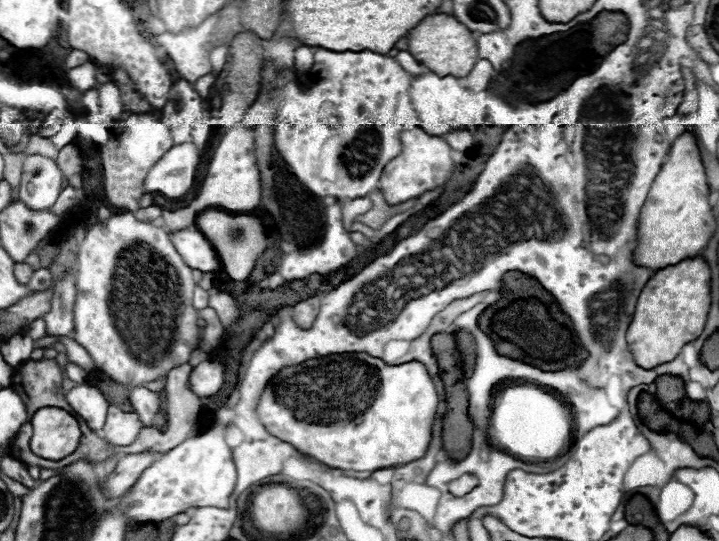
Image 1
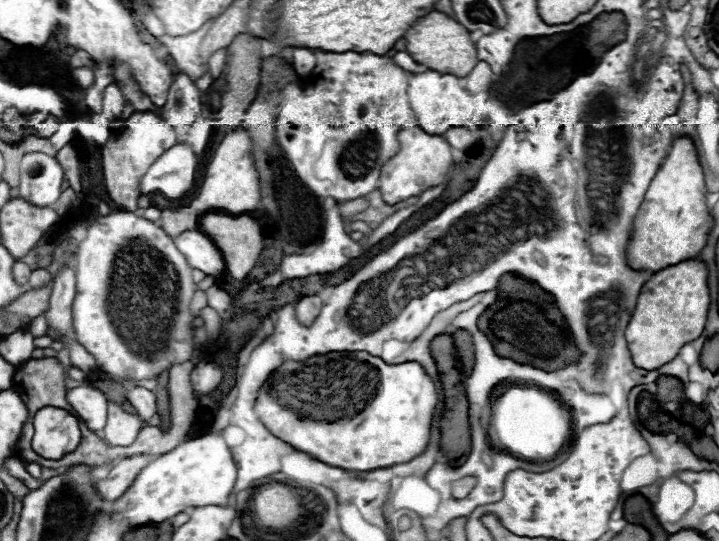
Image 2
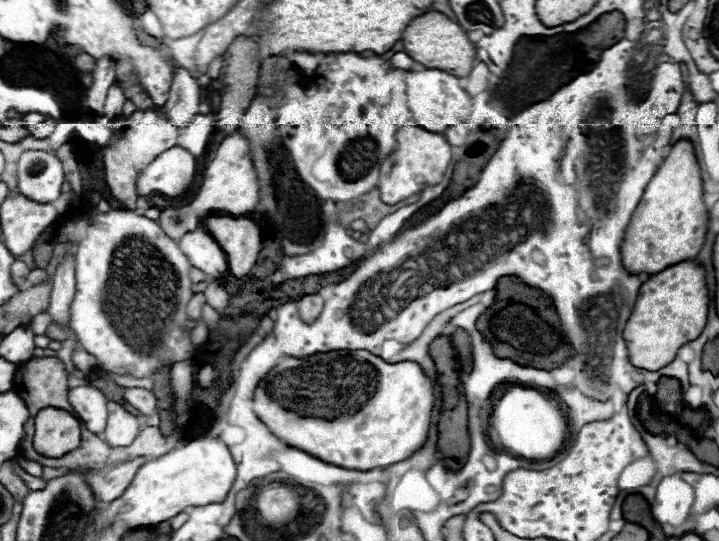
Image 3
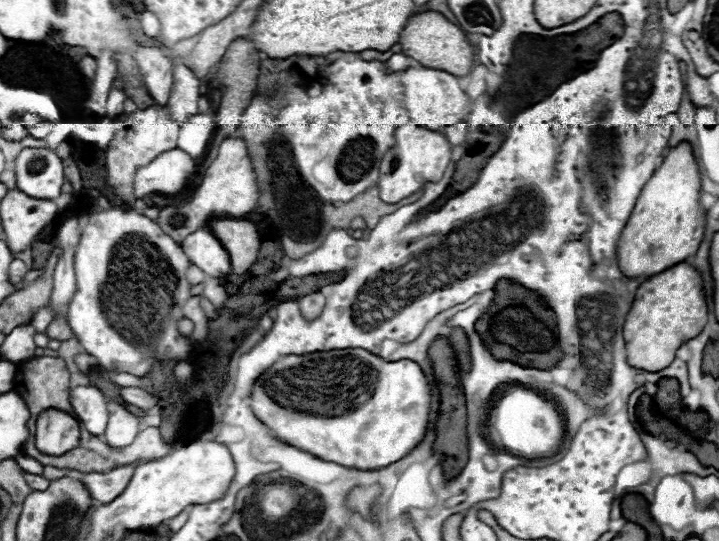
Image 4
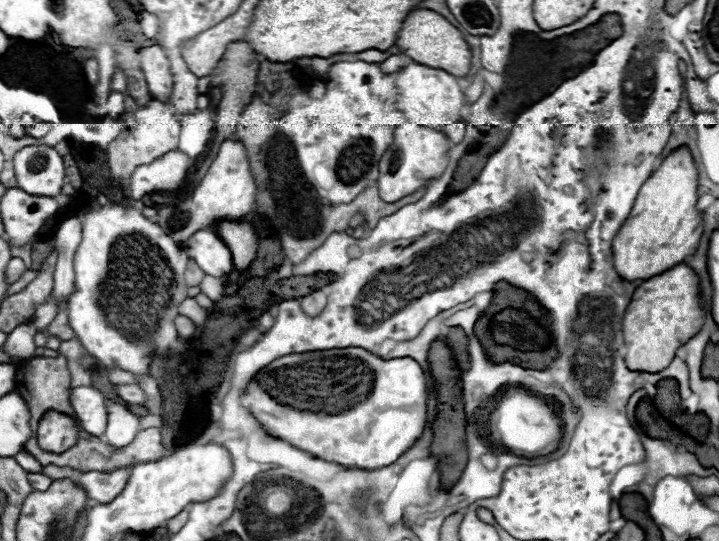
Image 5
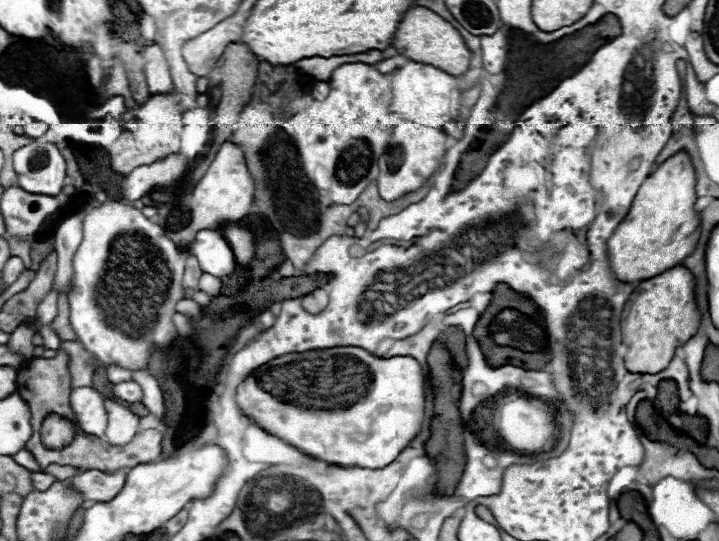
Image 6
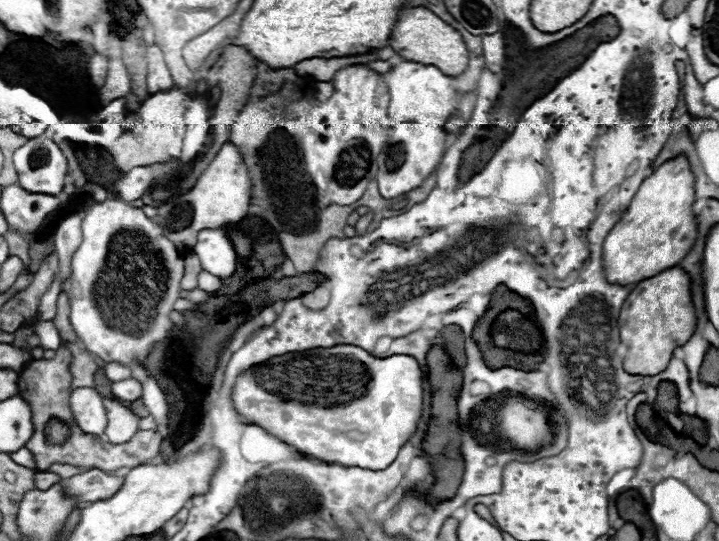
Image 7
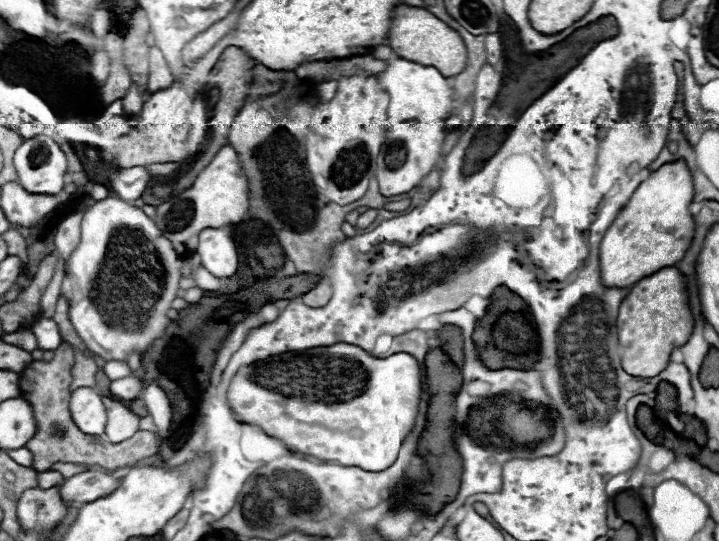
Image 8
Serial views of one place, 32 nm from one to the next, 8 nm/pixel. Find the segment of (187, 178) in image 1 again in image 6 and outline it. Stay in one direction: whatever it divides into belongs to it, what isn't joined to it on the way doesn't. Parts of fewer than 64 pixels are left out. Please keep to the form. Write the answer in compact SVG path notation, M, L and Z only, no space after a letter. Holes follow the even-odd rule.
M172 154L154 164L138 166L120 182L122 198L126 202L134 202L134 200L140 200L152 188L174 186L184 176L186 166L188 166L188 160L182 154L178 156Z

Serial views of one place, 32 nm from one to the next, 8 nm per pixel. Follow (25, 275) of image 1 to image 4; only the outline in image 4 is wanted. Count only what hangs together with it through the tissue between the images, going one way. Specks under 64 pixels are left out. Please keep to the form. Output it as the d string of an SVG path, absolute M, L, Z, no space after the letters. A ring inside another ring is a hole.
M14 258L14 260L10 262L10 268L8 268L8 276L10 276L10 282L12 282L12 284L20 282L20 280L22 280L22 276L24 276L26 272L28 272L28 268L26 268L26 264L24 264L22 260Z

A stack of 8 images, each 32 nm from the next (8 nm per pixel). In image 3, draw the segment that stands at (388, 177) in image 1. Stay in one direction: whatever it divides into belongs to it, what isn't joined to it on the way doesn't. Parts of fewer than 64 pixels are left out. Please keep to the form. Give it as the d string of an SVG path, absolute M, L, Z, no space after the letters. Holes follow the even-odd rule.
M416 124L398 128L398 148L390 156L386 156L380 168L378 180L380 198L386 204L396 204L416 192L422 192L428 184L438 184L444 178L444 172L450 162L452 162L452 146L442 134L428 132Z

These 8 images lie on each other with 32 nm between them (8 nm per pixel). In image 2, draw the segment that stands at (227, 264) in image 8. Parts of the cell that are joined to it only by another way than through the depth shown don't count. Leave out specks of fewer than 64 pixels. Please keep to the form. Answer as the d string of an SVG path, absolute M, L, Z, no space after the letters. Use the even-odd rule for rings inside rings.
M200 228L180 234L178 238L174 238L174 244L186 256L186 260L192 268L198 268L204 274L214 276L214 278L220 276L222 272L226 272L222 252Z

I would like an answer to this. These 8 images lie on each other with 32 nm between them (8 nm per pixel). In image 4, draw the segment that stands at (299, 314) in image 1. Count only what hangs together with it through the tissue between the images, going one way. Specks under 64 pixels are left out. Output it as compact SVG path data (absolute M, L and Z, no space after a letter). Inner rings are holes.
M314 292L314 294L308 294L308 296L300 298L298 302L300 302L302 314L304 314L308 320L314 320L316 316L320 316L320 312L322 312L322 308L324 308L324 304L326 304L326 298L324 298L324 294Z

